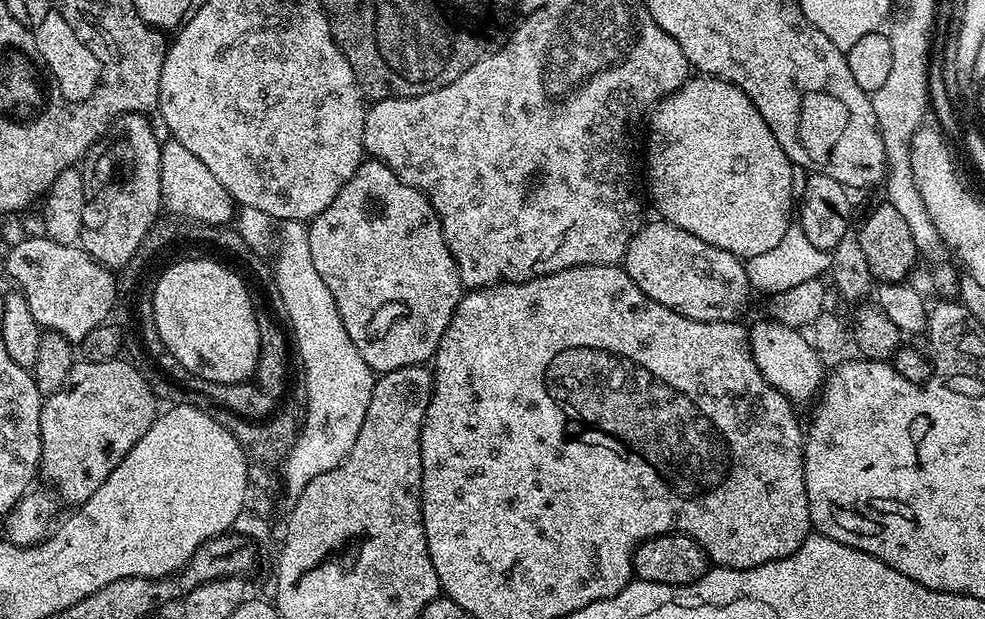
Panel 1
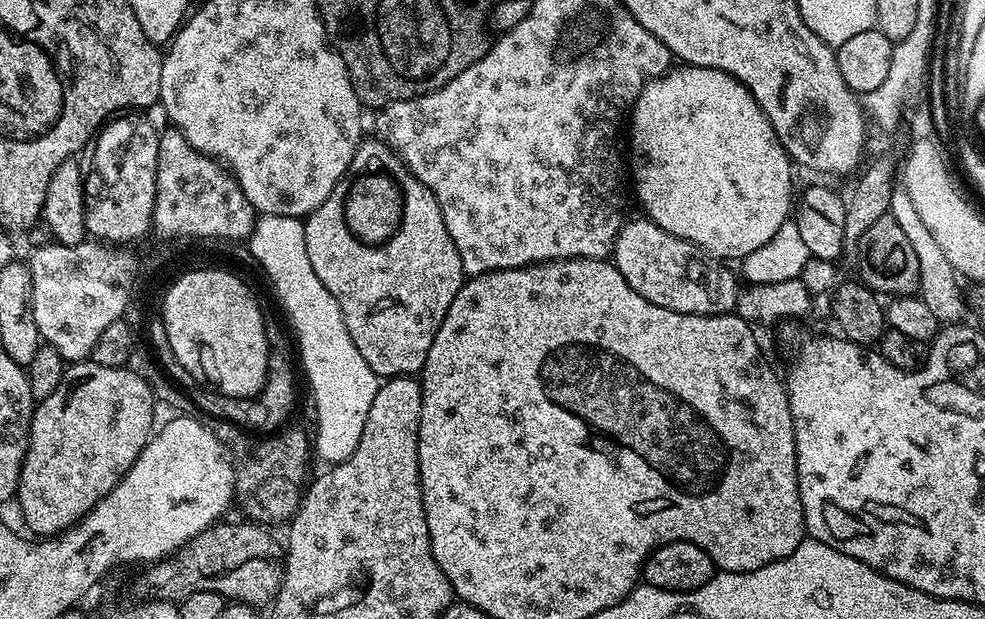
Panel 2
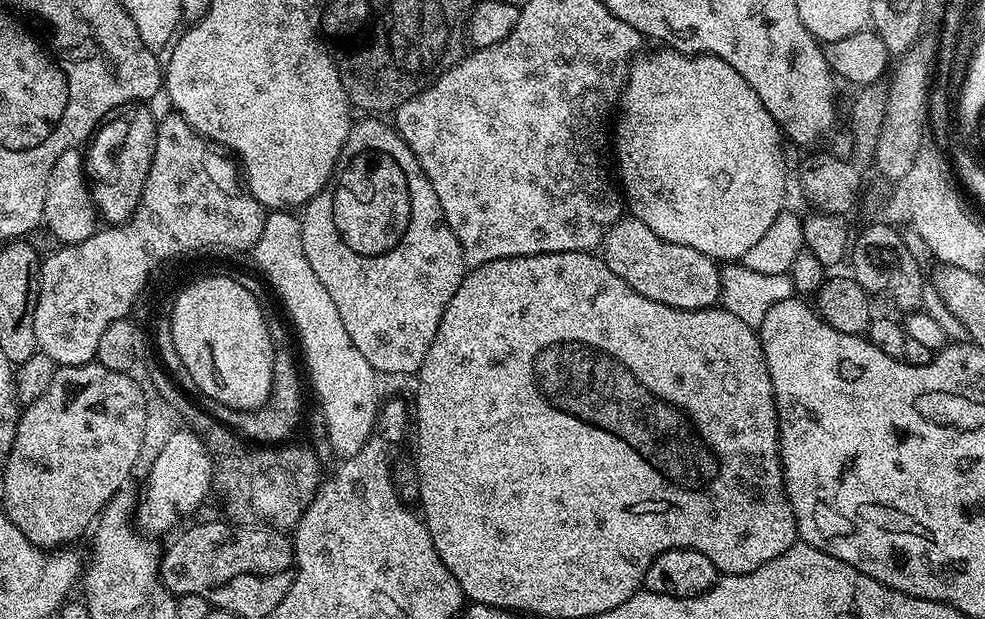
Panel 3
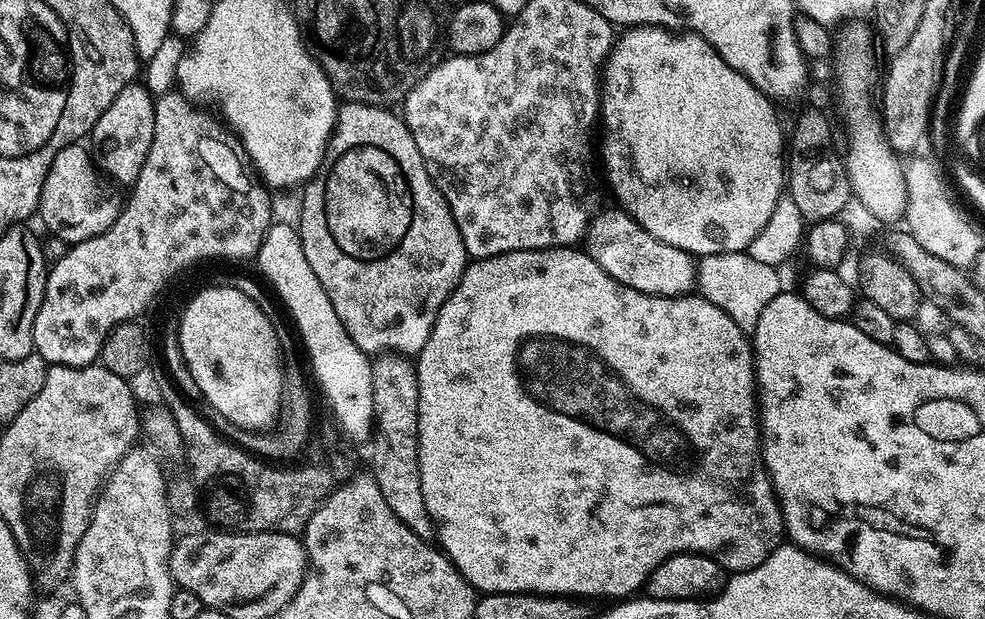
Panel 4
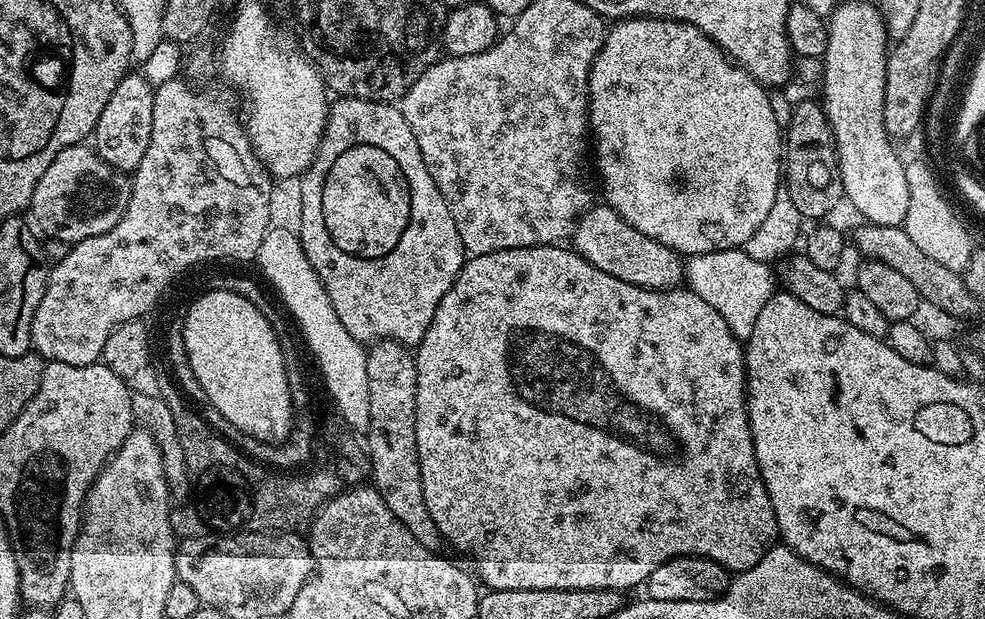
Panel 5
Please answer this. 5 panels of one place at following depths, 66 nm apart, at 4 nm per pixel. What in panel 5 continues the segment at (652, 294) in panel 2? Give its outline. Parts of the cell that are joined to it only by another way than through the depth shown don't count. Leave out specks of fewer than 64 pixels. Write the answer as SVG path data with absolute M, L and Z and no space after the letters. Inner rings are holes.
M593 206L580 217L574 233L574 251L586 262L643 288L674 288L684 280L684 264L681 257L672 248L662 246L654 238L646 238L642 230L634 230L630 222L607 206Z

